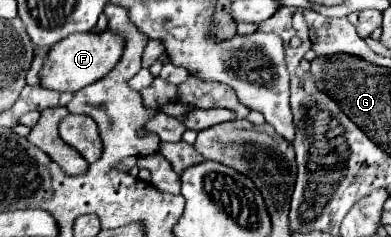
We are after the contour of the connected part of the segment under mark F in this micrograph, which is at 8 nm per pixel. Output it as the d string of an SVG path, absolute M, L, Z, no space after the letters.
M110 29L102 33L88 31L88 33L68 35L48 51L48 65L44 65L44 87L60 93L62 91L76 93L86 85L92 85L98 79L102 79L106 73L110 73L114 65L120 61L122 53L124 53L124 39Z

